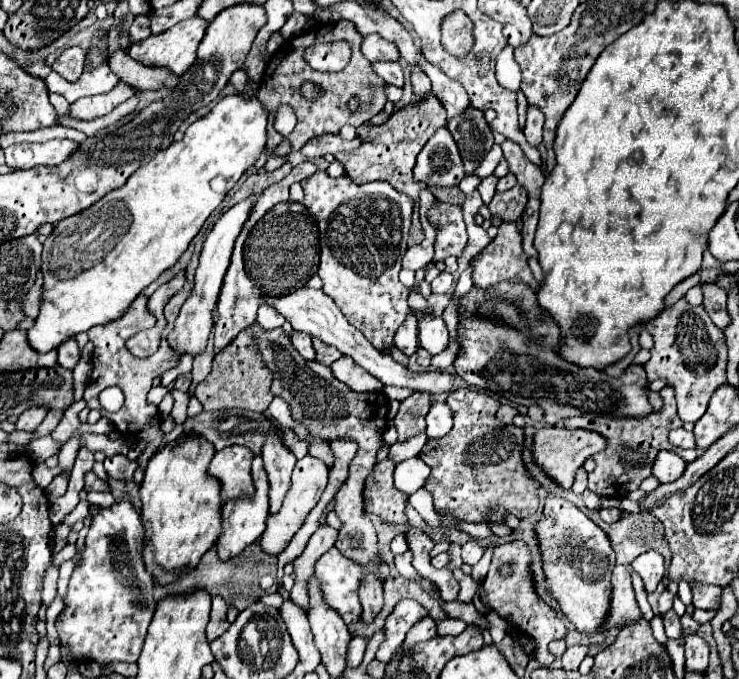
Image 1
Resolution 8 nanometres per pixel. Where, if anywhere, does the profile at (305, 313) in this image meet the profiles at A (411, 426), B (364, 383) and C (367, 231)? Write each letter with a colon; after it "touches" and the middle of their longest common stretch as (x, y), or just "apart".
A: touches (423, 391)
B: touches (364, 368)
C: touches (359, 330)

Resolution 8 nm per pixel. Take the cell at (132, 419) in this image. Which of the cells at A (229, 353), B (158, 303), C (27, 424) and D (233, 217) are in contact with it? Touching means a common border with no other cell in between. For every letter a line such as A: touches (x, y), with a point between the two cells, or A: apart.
A: apart
B: touches (147, 310)
C: apart
D: touches (171, 346)

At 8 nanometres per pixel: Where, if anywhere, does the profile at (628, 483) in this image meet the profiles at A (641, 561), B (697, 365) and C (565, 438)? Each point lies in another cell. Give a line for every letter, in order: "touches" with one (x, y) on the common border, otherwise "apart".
A: apart
B: touches (676, 403)
C: touches (591, 430)

